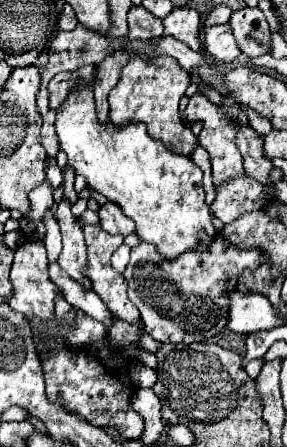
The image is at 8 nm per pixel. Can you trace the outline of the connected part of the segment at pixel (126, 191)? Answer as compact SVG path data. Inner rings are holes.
M79 68L83 84L57 110L57 136L69 158L69 166L85 176L89 188L119 204L125 216L135 222L139 240L155 244L163 258L175 260L185 252L209 248L207 242L217 236L217 228L205 204L201 168L189 156L169 152L161 140L151 138L145 124L129 124L125 128L109 124L109 128L103 128L97 120L93 88L89 86L93 68Z

